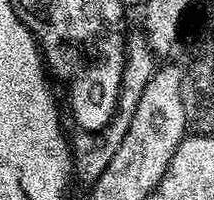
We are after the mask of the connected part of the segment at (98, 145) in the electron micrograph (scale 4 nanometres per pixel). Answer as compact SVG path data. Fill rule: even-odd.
M131 32L126 39L126 66L122 72L120 83L120 95L118 106L112 115L112 119L103 129L97 131L78 131L75 137L69 138L72 150L72 165L76 170L76 177L87 183L93 183L112 163L112 155L120 151L120 143L124 143L124 135L128 135L128 127L132 123L132 115L136 115L136 107L140 103L140 95L144 95L144 87L152 79L156 68L156 55L150 50L150 44L146 41L145 32Z

